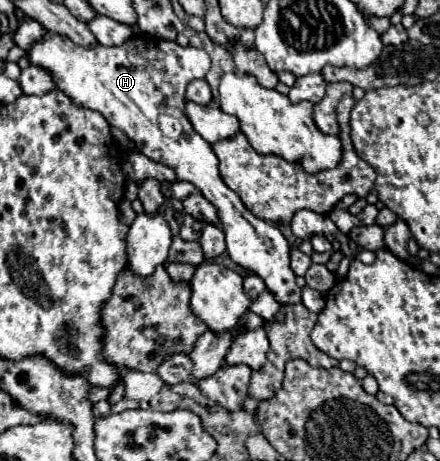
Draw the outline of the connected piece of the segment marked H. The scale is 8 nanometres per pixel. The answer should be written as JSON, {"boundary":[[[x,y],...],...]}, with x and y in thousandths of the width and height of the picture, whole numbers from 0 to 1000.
{"boundary":[[[111,74],[111,82],[84,91],[61,121],[70,126],[75,139],[102,148],[134,195],[143,195],[166,221],[175,221],[189,234],[207,234],[220,239],[239,252],[239,260],[280,282],[316,321],[320,334],[330,334],[334,343],[366,351],[366,356],[384,356],[398,364],[402,386],[407,390],[425,390],[434,399],[443,399],[457,421],[493,447],[498,456],[498,477],[502,477],[502,495],[511,503],[511,521],[516,521],[516,547],[525,555],[530,568],[539,568],[543,577],[580,590],[584,599],[598,603],[598,612],[607,616],[607,625],[625,638],[630,655],[639,659],[675,659],[684,655],[684,625],[670,616],[670,594],[657,581],[657,529],[648,521],[648,512],[634,503],[630,490],[607,486],[602,477],[575,469],[548,438],[548,430],[520,412],[511,403],[511,395],[498,382],[498,347],[484,334],[475,308],[466,308],[434,273],[425,252],[416,247],[420,234],[420,195],[430,187],[430,178],[439,178],[443,169],[466,169],[470,152],[475,152],[475,121],[439,100],[407,100],[402,91],[389,87],[357,87],[348,78],[307,78],[293,82],[289,91],[280,91],[275,100],[184,100],[170,91],[157,91],[157,82],[134,78],[134,74]]]}

